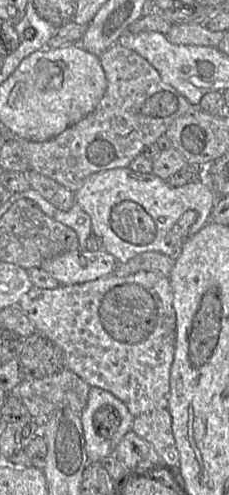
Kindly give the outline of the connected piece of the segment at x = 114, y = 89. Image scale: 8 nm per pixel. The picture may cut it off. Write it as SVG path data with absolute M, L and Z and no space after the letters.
M119 42L99 58L107 89L96 109L48 141L21 140L29 169L54 180L73 193L92 174L129 167L146 146L155 144L166 133L176 118L198 108L165 83L146 59Z

